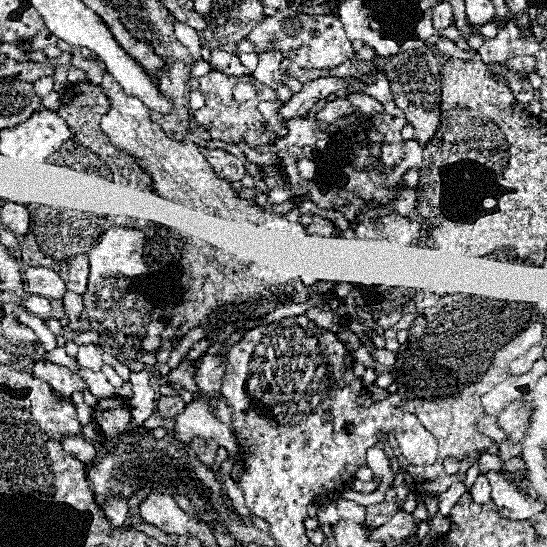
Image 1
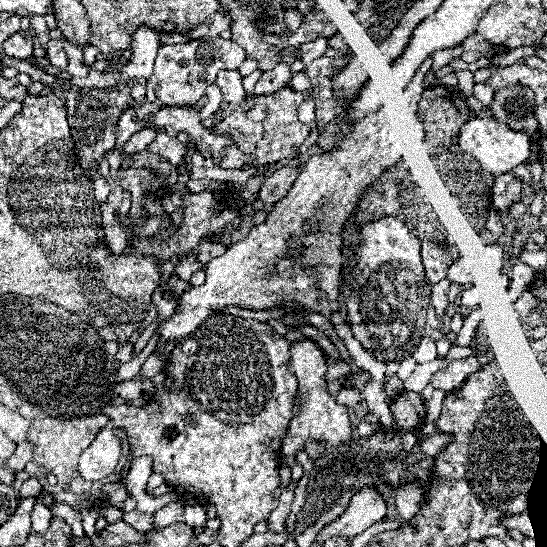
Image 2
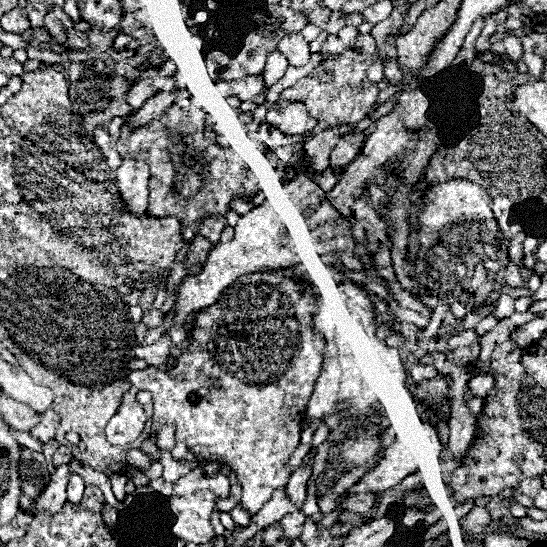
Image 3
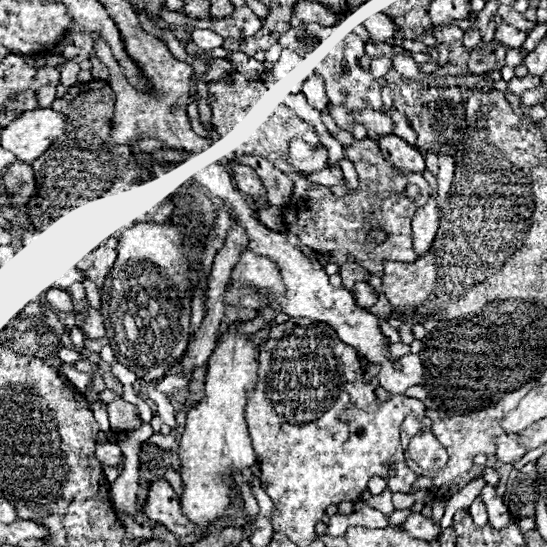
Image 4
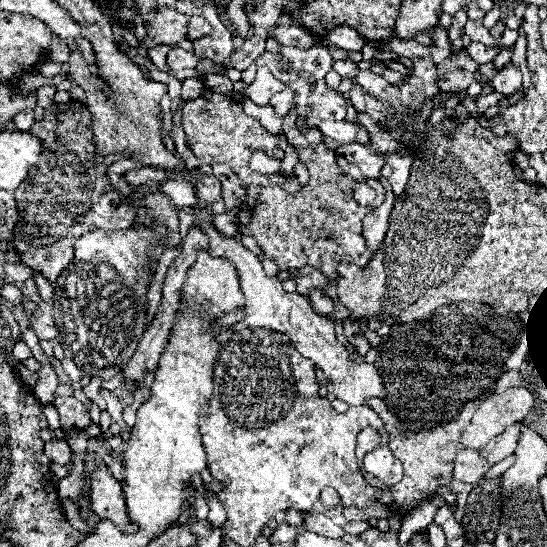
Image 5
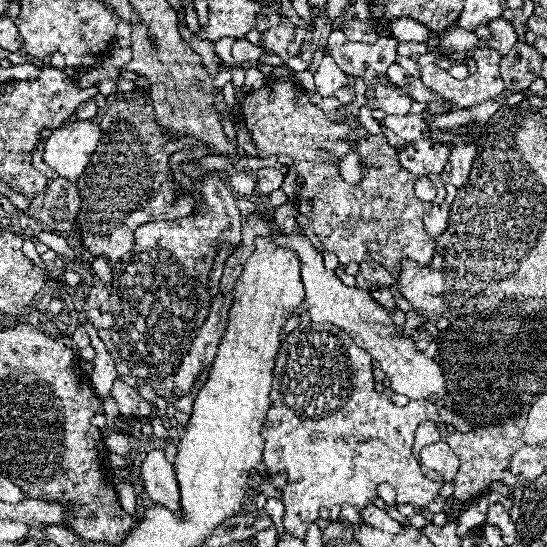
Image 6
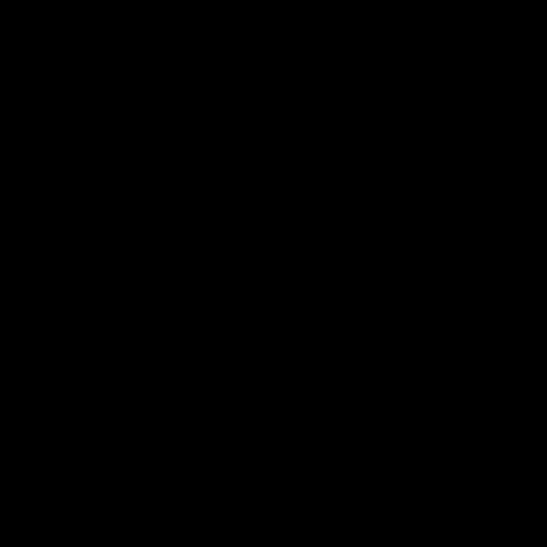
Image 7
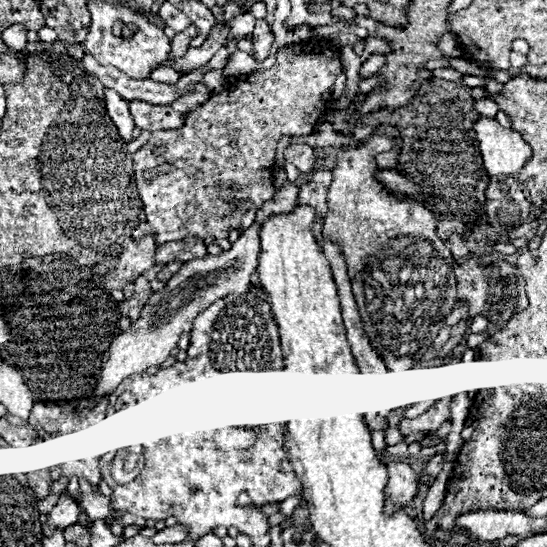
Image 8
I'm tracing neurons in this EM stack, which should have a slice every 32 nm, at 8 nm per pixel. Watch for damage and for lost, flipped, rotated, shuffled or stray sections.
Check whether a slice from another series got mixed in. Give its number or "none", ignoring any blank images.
none

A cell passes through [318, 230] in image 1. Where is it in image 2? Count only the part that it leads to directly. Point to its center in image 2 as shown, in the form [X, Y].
[186, 267]

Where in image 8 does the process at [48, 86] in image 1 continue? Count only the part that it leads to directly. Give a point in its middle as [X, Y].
[486, 109]

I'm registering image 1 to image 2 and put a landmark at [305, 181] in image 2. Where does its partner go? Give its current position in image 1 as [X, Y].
[200, 164]

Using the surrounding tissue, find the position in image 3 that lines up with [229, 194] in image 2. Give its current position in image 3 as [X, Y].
[297, 162]

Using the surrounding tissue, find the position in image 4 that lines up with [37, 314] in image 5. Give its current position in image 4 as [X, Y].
[83, 315]

